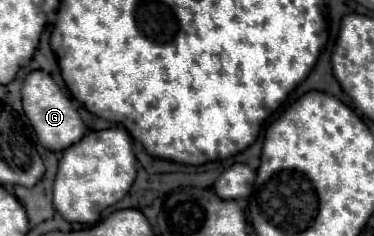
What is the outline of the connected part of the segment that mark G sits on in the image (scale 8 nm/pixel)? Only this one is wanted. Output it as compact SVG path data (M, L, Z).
M31 71L23 83L23 109L25 115L29 119L29 123L33 125L39 143L49 149L49 151L63 151L69 145L81 141L81 137L85 135L85 125L77 113L77 107L73 105L73 101L59 89L59 85L51 79L51 75L47 75L45 71Z

